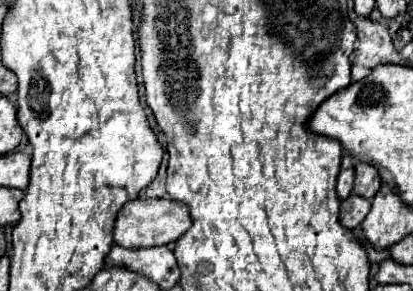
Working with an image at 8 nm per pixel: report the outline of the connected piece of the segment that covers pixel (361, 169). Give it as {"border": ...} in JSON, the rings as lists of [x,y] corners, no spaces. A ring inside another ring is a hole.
{"border":[[[356,163],[354,171],[356,171],[356,175],[354,175],[352,195],[372,199],[380,189],[380,177],[378,177],[376,169],[372,165],[366,165],[366,163]]]}

